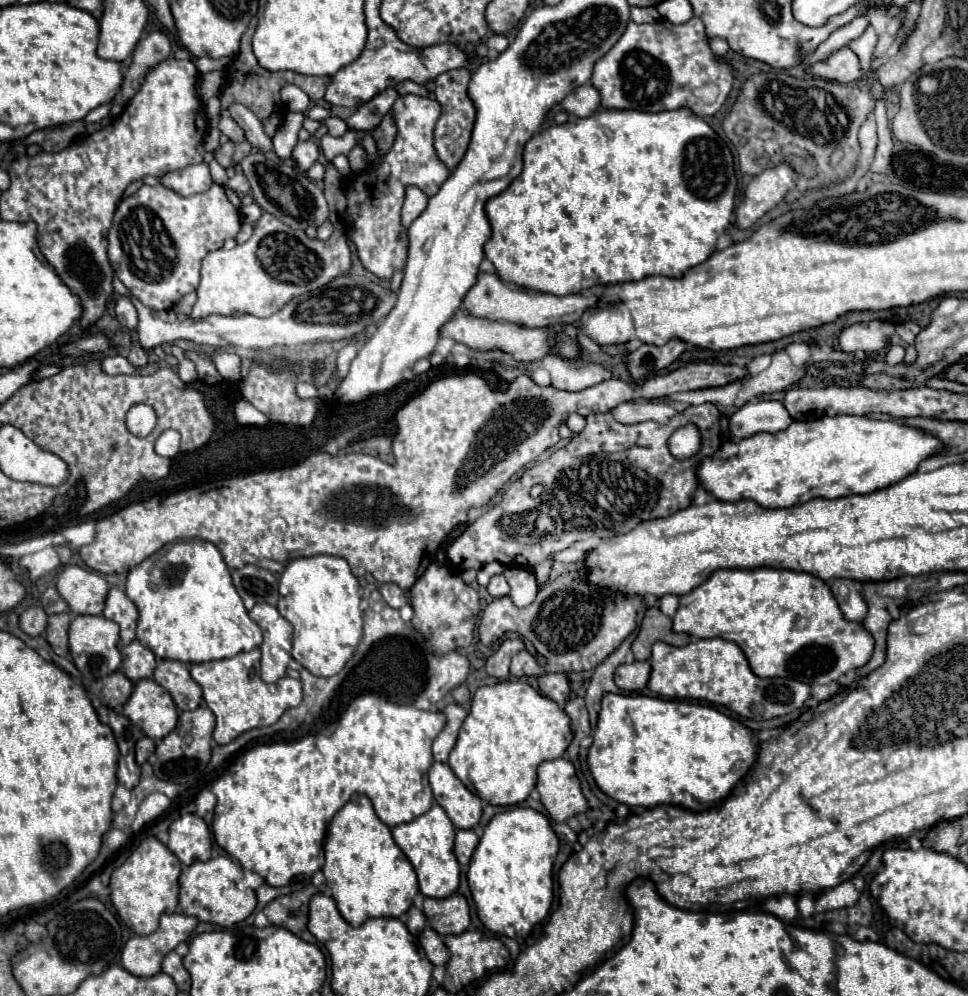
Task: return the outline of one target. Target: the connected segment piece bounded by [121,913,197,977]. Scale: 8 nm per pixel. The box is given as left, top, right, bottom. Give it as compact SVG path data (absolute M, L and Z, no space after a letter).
M181 913L161 915L159 929L151 935L133 935L121 953L121 965L137 975L151 977L161 971L161 959L165 953L173 951L179 943L187 941L197 925L195 917L187 917Z

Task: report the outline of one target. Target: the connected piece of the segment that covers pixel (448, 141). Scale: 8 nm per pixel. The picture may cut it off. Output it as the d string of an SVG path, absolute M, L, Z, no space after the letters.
M467 69L445 71L435 79L435 95L441 105L441 117L435 125L435 151L449 171L453 171L457 163L463 159L471 139L473 123L475 123L475 107L473 107L473 101L467 97L469 79L471 79L471 73Z

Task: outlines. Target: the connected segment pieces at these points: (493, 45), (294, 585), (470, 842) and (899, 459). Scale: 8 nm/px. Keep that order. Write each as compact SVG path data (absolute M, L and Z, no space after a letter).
M491 35L491 37L487 39L487 47L493 49L493 51L497 51L497 53L505 51L507 45L509 45L509 39L507 39L505 35Z
M313 555L289 561L279 579L277 609L293 625L291 657L317 677L339 673L351 659L363 633L363 611L359 601L359 581L345 559Z
M471 829L457 831L457 837L455 837L455 857L457 857L457 861L459 861L459 865L463 869L467 867L473 851L477 847L477 843L479 843L479 837Z
M821 417L813 421L793 421L785 431L779 433L757 433L741 441L725 441L717 455L703 457L697 465L697 481L715 499L737 503L755 501L759 507L795 507L797 503L807 503L815 497L839 499L847 495L873 493L877 489L889 487L911 475L921 459L927 459L941 447L941 441L925 435L913 427L899 425L895 421L873 421L867 417Z

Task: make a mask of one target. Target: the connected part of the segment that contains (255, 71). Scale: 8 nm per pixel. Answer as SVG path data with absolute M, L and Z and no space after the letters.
M255 21L251 23L249 31L243 35L241 39L241 49L239 49L239 55L229 63L227 67L227 87L223 87L223 93L221 93L221 107L223 111L231 105L231 103L241 103L245 107L249 107L259 119L261 123L265 125L265 131L267 135L275 135L275 131L279 129L281 121L285 119L285 105L279 97L279 91L283 89L283 85L287 83L293 83L297 87L301 87L309 97L311 101L321 101L323 95L325 95L325 89L327 85L331 83L331 77L307 77L307 75L299 75L299 73L291 73L291 71L279 71L279 73L271 73L267 69L263 69L255 55L253 55L253 49L251 49L251 37L253 37L253 31L255 31Z

